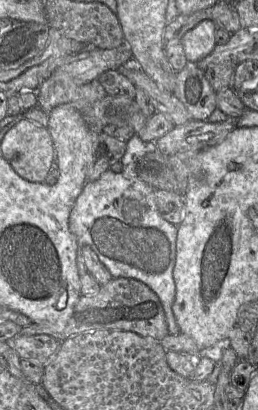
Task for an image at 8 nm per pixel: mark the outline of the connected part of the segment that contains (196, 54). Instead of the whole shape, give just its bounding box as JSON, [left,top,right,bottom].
[181,19,217,63]

